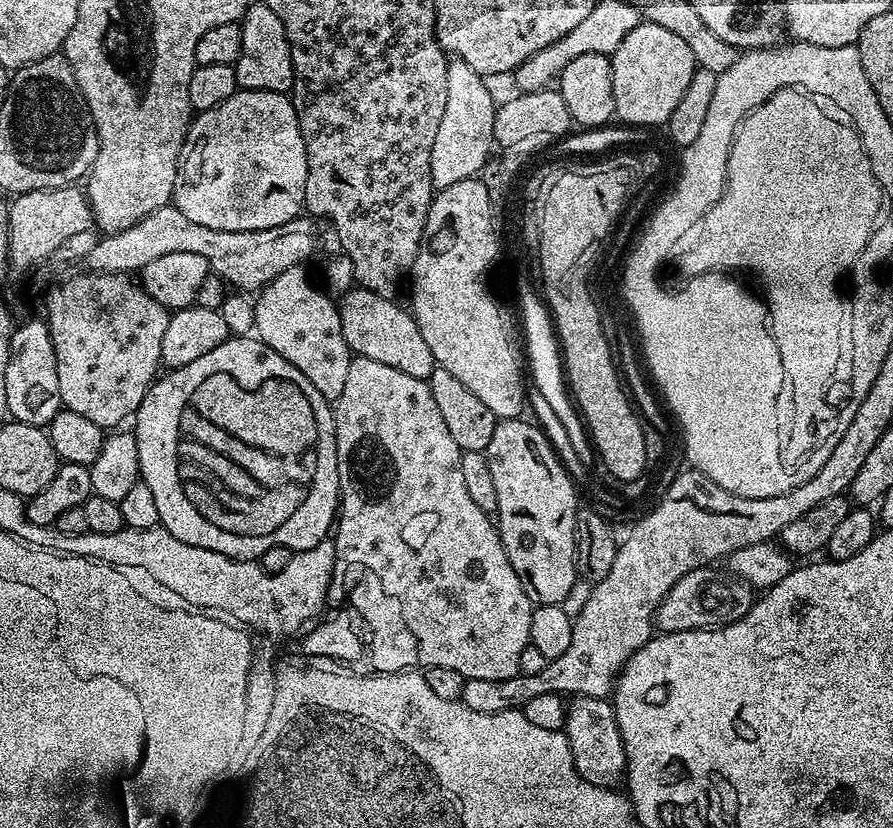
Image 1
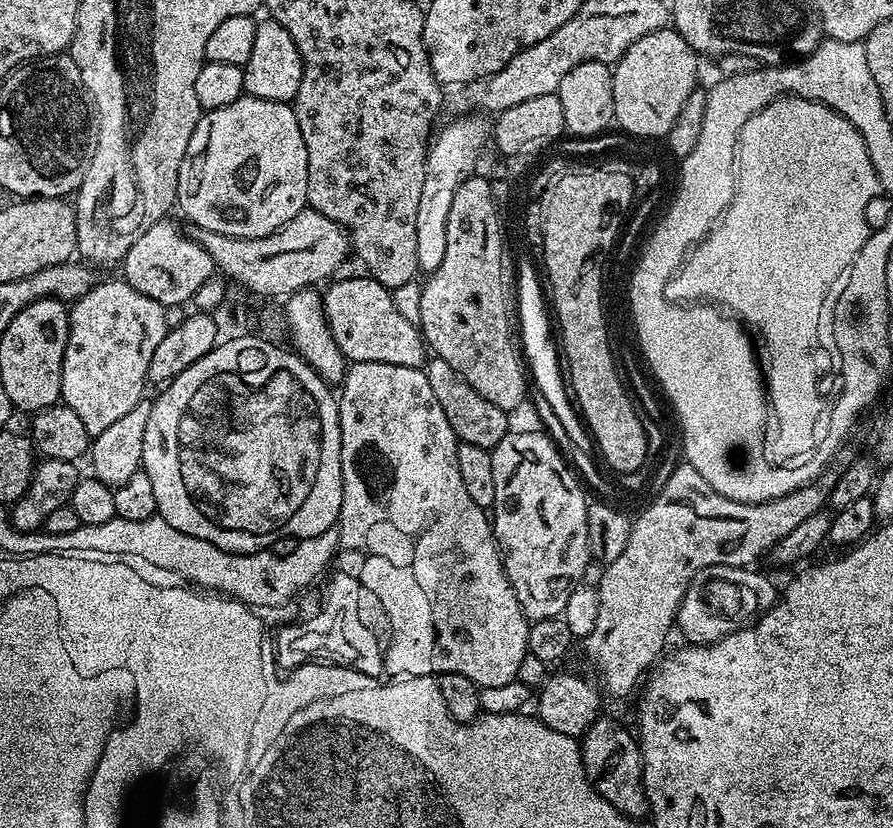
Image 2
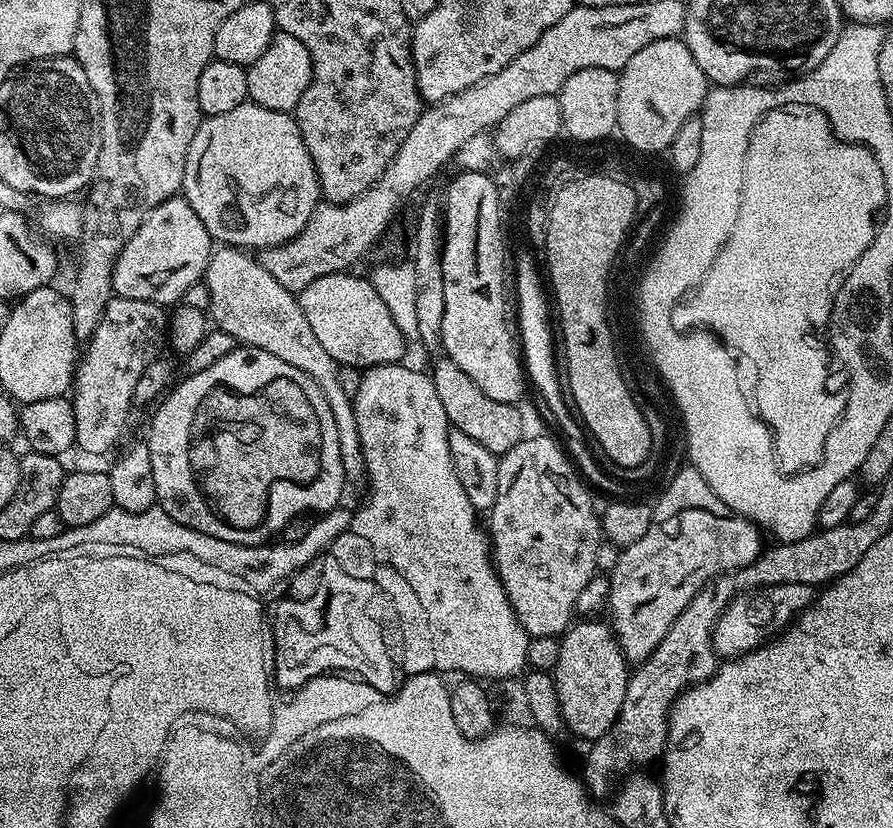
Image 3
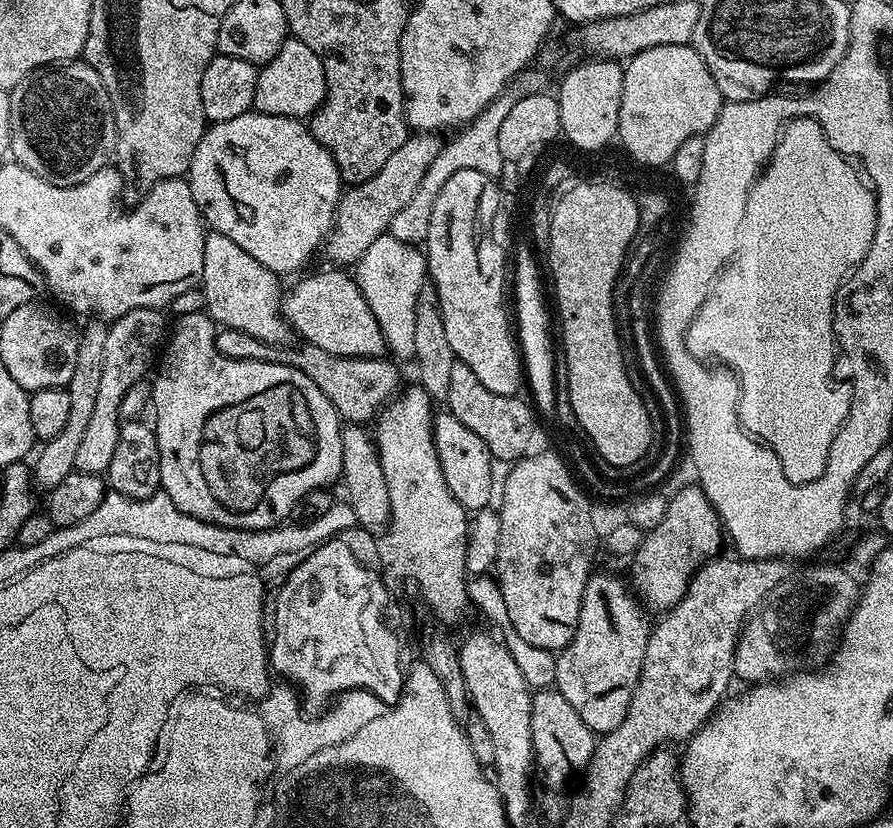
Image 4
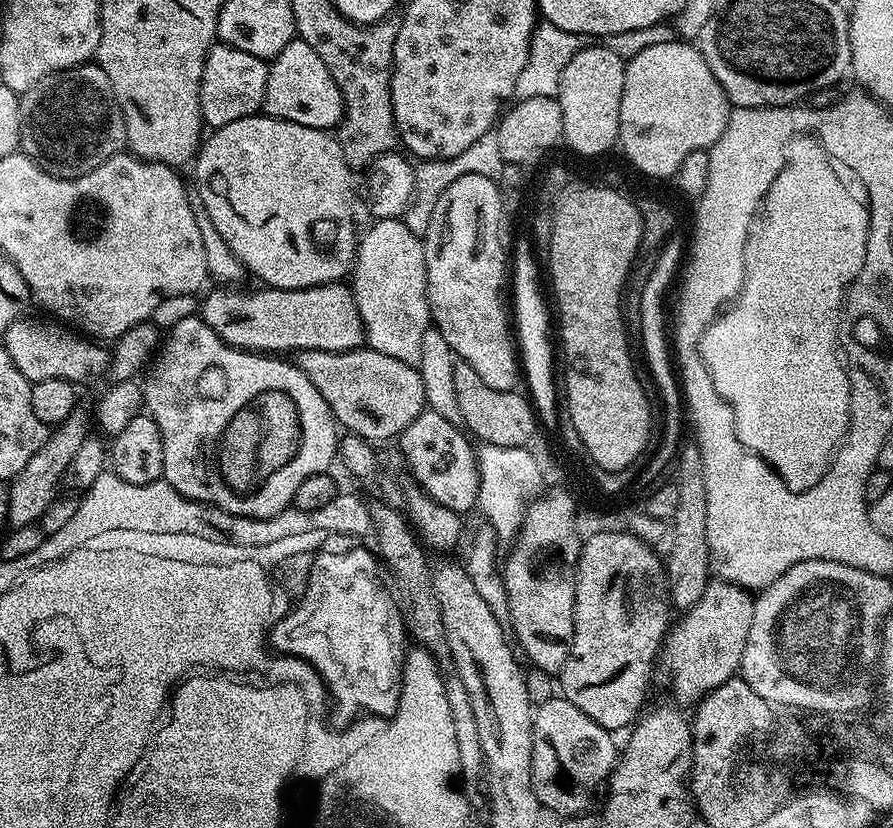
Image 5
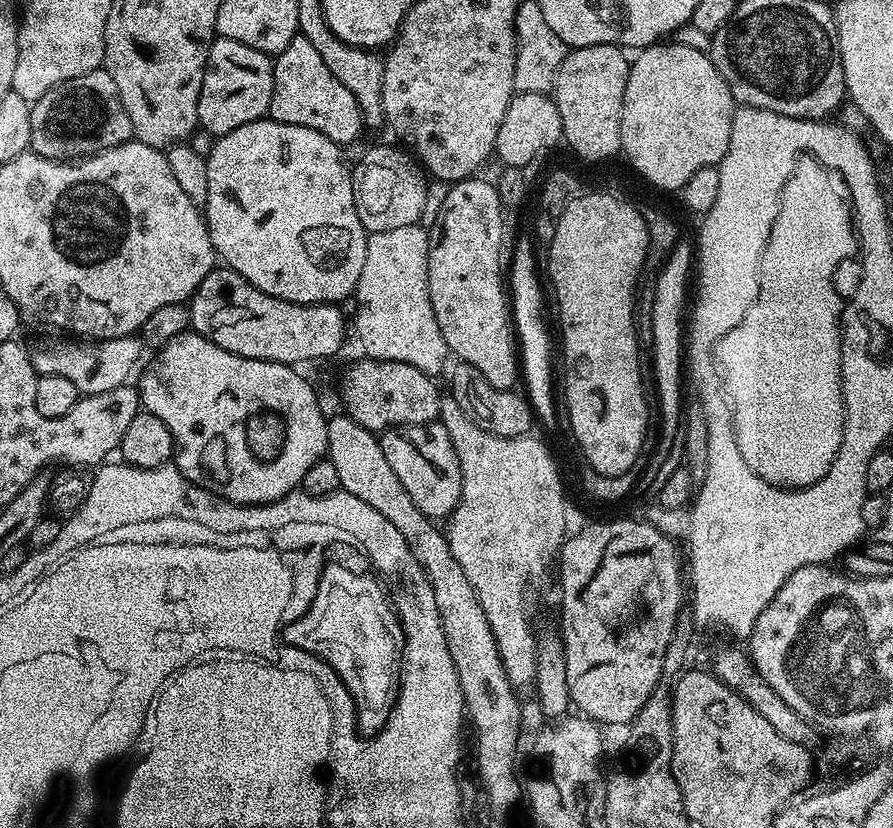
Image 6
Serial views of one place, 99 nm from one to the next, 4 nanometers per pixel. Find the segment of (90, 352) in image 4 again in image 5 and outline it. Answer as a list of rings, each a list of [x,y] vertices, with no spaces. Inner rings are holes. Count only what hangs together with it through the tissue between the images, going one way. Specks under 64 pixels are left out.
[[[77,406],[70,414],[70,418],[66,418],[51,429],[46,442],[42,442],[38,454],[34,454],[34,458],[30,458],[30,462],[26,462],[26,466],[7,485],[8,524],[12,528],[36,524],[46,506],[50,506],[50,502],[57,499],[66,474],[66,466],[70,466],[70,461],[74,459],[74,454],[78,454],[82,442],[89,439],[88,424],[90,428],[89,409],[87,412],[84,406]]]

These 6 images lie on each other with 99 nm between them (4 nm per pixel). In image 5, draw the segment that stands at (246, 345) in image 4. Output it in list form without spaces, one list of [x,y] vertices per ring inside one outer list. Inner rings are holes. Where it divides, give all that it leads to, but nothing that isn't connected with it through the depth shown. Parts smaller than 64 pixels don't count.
[[[369,346],[346,352],[302,351],[295,355],[294,362],[326,399],[337,423],[368,443],[379,444],[399,437],[400,432],[427,407],[419,369]]]

